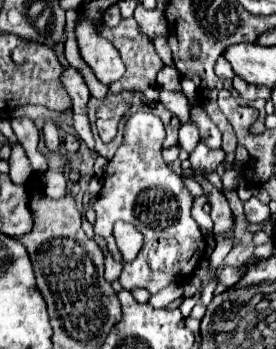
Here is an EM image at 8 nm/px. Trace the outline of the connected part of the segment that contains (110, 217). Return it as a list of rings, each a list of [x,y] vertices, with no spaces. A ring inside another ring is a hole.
[[[136,112],[126,124],[124,144],[108,162],[106,178],[100,196],[94,204],[96,222],[94,232],[104,236],[116,262],[122,264],[120,284],[124,290],[144,288],[150,294],[158,294],[170,282],[184,282],[198,268],[200,254],[206,250],[200,226],[190,216],[192,194],[186,190],[182,178],[174,174],[162,160],[160,150],[164,142],[162,120],[148,112]],[[116,220],[134,224],[144,234],[144,246],[132,262],[124,262],[118,246],[114,244],[112,226]]]

